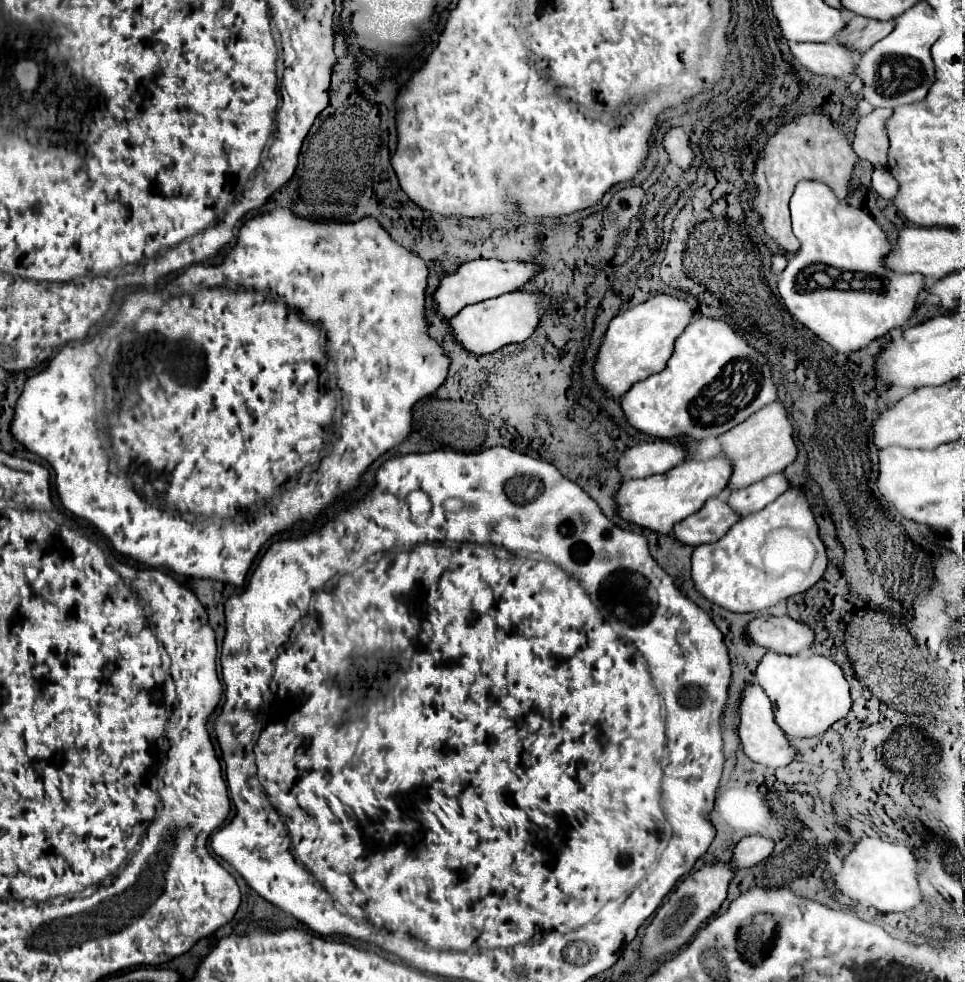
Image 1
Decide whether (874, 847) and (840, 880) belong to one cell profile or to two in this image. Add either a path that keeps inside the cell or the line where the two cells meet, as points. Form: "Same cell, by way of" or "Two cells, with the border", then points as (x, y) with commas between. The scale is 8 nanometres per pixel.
Same cell, by way of (863, 871)

